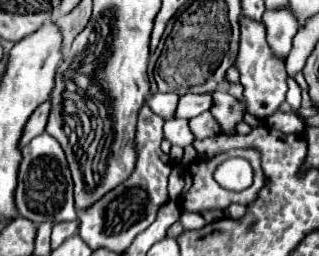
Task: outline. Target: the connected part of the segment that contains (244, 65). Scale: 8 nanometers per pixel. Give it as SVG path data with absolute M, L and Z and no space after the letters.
M240 19L240 53L236 59L236 69L240 73L240 83L244 87L244 101L246 101L246 109L258 117L258 119L266 119L270 117L280 103L284 103L286 97L286 65L284 59L278 59L278 55L274 55L274 51L270 51L270 45L266 43L266 27L264 23L254 23L254 19Z

